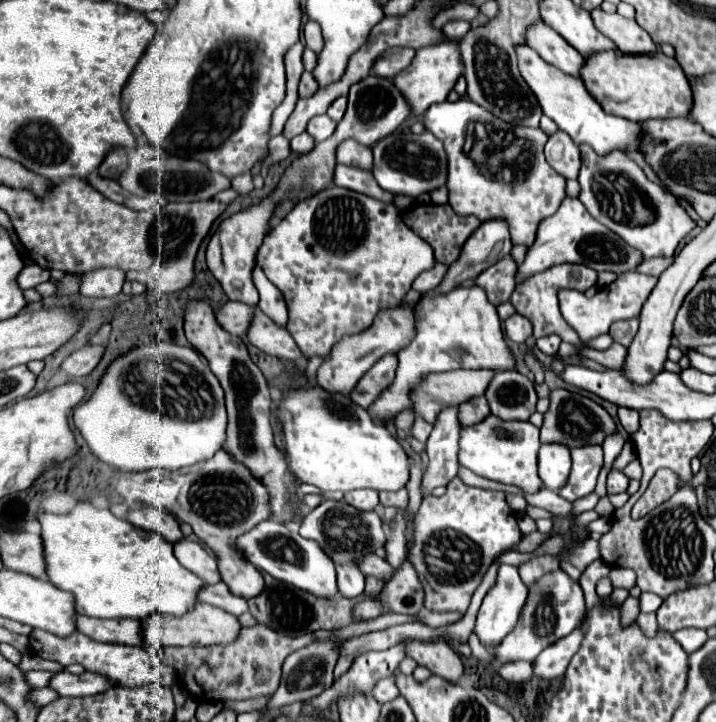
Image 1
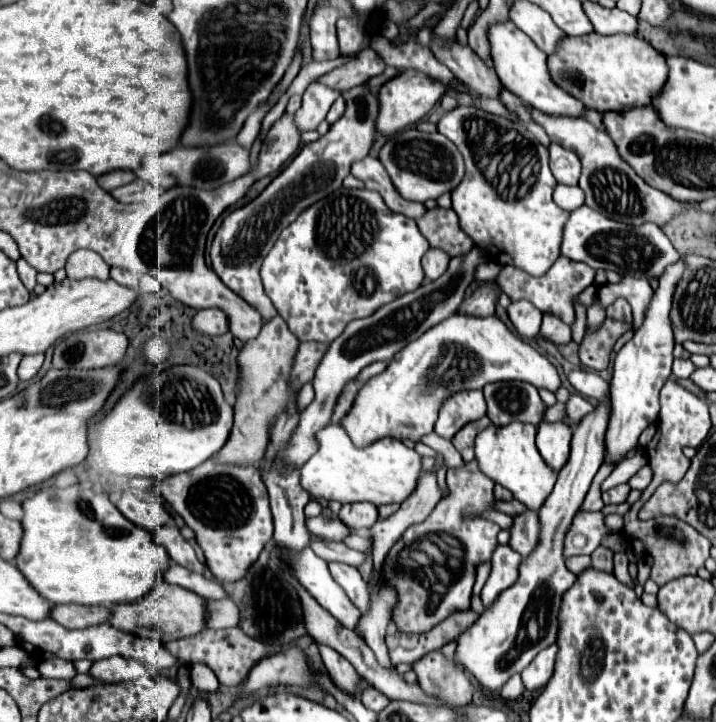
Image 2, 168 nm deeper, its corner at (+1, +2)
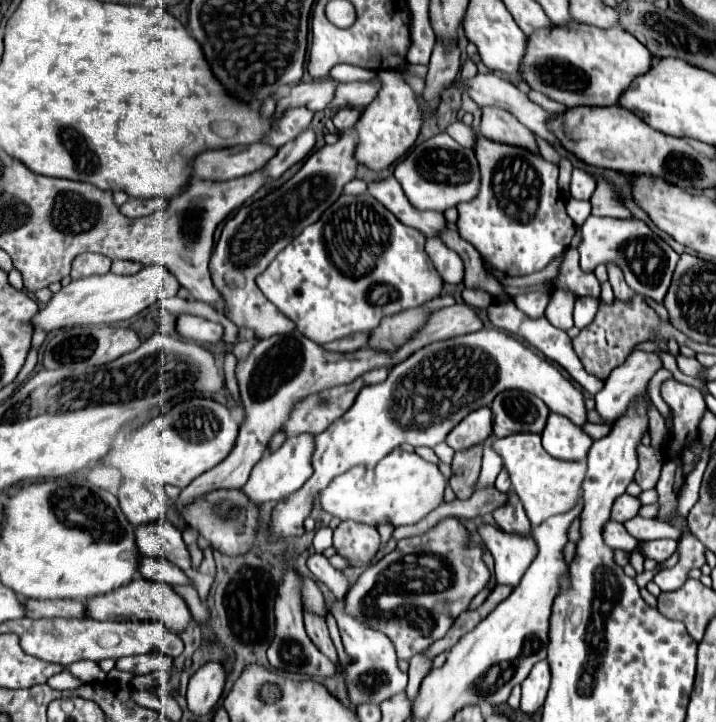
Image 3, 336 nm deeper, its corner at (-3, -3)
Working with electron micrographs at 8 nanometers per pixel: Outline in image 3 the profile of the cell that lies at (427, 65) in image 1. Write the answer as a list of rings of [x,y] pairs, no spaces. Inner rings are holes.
[[[379,70],[377,76],[381,78],[383,86],[377,98],[363,110],[359,122],[355,124],[359,134],[355,158],[359,164],[365,164],[371,170],[385,170],[415,144],[425,120],[425,110],[423,102],[401,80],[401,74],[397,70]]]

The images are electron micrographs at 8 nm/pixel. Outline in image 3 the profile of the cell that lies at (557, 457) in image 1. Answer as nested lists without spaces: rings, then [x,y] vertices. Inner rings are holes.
[[[549,414],[543,430],[543,448],[557,460],[579,462],[587,458],[593,438],[589,438],[579,426],[559,414]]]

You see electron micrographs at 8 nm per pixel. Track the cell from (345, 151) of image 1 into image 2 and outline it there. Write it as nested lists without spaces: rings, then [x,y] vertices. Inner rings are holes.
[[[367,157],[367,159],[359,161],[359,163],[353,163],[351,175],[355,175],[357,179],[361,179],[361,181],[365,183],[365,189],[377,191],[377,193],[383,197],[385,205],[387,205],[391,211],[401,213],[401,215],[407,215],[409,219],[419,219],[419,217],[425,215],[427,209],[425,209],[423,203],[407,201],[407,199],[403,199],[403,197],[397,193],[397,189],[395,189],[395,185],[393,185],[391,177],[387,175],[387,171],[385,171],[385,167],[381,165],[379,159]]]

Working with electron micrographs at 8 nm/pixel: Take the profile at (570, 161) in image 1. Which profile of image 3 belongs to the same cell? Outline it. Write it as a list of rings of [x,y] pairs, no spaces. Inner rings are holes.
[[[573,168],[571,172],[571,196],[579,200],[589,200],[595,192],[595,178],[581,168]]]

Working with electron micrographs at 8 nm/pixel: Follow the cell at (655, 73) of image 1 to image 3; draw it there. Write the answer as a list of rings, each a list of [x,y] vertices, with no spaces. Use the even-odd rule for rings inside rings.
[[[571,24],[563,28],[537,30],[529,36],[527,54],[521,62],[523,78],[531,90],[537,90],[569,108],[573,106],[617,106],[619,96],[629,84],[649,72],[653,66],[651,52],[629,32],[619,26],[599,30],[595,26]]]

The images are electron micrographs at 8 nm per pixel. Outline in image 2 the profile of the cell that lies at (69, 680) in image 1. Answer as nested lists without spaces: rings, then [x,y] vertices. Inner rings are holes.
[[[109,657],[109,659],[101,659],[99,663],[95,663],[89,673],[99,681],[121,683],[121,681],[135,681],[143,675],[151,675],[151,673],[155,673],[155,669],[147,667],[145,663],[141,663],[137,659]]]

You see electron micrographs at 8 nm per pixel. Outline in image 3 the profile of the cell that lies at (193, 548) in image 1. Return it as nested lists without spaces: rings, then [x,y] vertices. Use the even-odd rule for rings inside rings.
[[[161,518],[153,524],[137,526],[135,540],[143,556],[167,558],[181,570],[191,568],[191,554],[183,540],[183,534],[167,518]]]

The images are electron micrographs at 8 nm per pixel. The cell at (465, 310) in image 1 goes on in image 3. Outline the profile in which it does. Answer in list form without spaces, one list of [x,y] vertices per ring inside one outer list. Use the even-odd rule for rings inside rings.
[[[483,328],[479,332],[427,344],[413,352],[407,360],[395,364],[385,382],[365,386],[355,398],[355,406],[351,406],[347,414],[315,438],[315,472],[303,488],[295,492],[295,496],[291,494],[285,502],[277,504],[271,518],[271,538],[303,536],[303,520],[311,512],[313,498],[335,476],[357,464],[373,468],[383,456],[403,442],[433,448],[443,442],[451,428],[455,428],[469,412],[489,406],[503,390],[525,390],[535,394],[549,406],[551,412],[567,416],[577,426],[587,420],[583,394],[553,364],[549,364],[549,360],[535,354],[507,332]]]

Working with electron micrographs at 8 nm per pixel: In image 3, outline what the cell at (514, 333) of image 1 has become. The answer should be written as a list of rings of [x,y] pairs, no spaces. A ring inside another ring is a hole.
[[[527,292],[527,294],[517,294],[515,298],[515,306],[521,308],[521,312],[525,312],[531,318],[539,318],[545,314],[545,308],[549,304],[549,296],[543,292]]]

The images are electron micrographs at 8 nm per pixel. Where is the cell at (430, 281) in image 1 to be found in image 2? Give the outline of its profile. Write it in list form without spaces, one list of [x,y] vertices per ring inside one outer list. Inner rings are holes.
[[[431,247],[431,249],[425,253],[425,257],[423,257],[425,277],[427,277],[427,279],[439,279],[439,277],[443,275],[443,271],[447,271],[449,261],[451,261],[451,257],[449,257],[445,251]]]

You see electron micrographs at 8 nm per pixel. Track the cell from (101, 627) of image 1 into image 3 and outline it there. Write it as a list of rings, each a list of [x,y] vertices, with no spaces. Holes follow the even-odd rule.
[[[25,600],[29,618],[89,618],[79,600]]]

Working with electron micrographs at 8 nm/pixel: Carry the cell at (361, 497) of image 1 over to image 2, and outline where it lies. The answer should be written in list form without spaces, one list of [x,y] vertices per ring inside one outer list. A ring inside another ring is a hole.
[[[347,503],[339,511],[339,519],[351,533],[361,529],[371,529],[373,523],[379,519],[377,507],[371,503]]]

